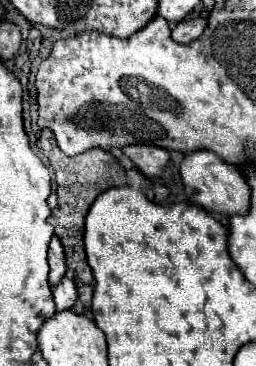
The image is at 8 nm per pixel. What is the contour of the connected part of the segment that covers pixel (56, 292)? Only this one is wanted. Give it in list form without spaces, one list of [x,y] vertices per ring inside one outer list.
[[[63,278],[61,284],[53,288],[53,300],[55,300],[57,312],[71,310],[75,300],[77,300],[77,286],[75,286],[75,282],[69,280],[69,278]]]

